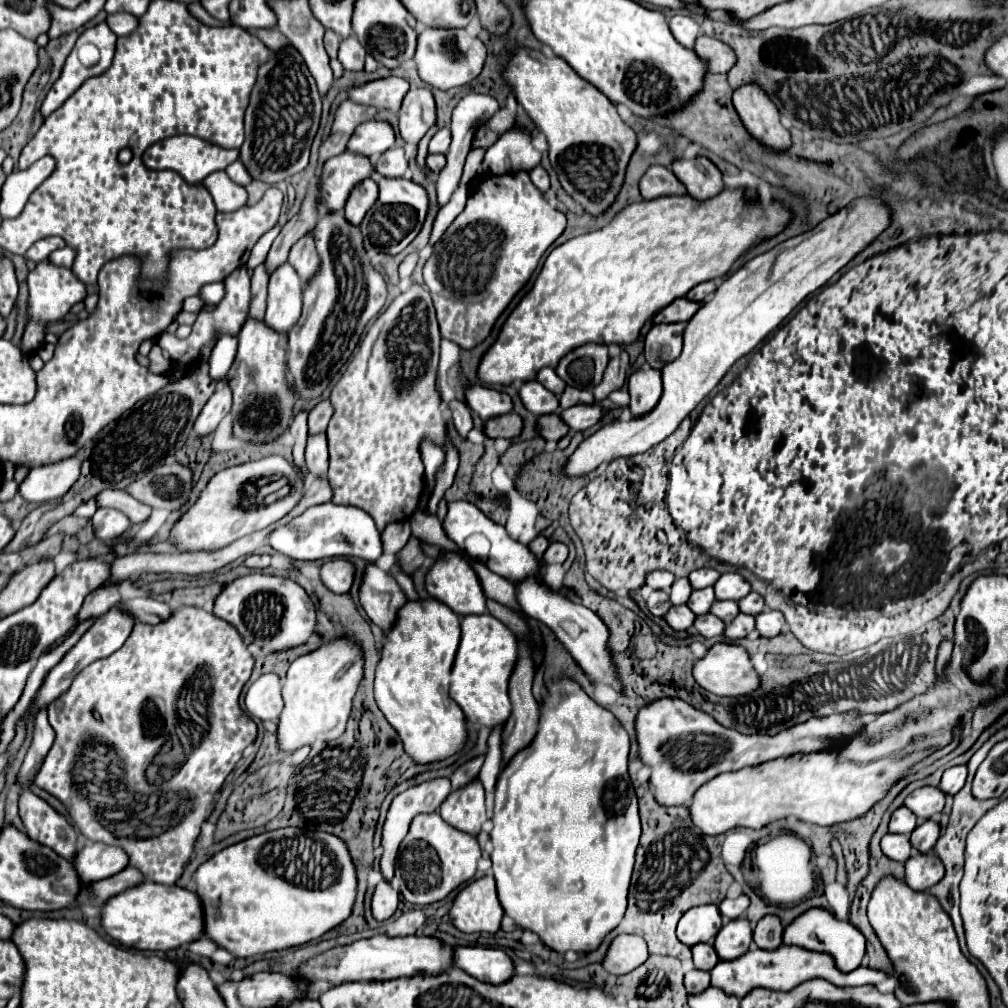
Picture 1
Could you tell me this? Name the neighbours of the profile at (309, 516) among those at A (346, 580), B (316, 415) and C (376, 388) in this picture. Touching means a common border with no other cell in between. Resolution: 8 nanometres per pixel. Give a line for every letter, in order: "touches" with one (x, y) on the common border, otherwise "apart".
A: touches (339, 556)
B: apart
C: touches (361, 509)

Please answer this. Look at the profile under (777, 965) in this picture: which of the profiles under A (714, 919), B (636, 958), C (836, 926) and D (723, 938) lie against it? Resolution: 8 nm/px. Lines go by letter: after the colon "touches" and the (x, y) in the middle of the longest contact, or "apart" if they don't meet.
A: apart
B: apart
C: touches (825, 953)
D: touches (736, 957)

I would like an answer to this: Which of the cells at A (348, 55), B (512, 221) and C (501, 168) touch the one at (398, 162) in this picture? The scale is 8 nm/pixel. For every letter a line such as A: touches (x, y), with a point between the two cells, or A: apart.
A: apart
B: apart
C: apart

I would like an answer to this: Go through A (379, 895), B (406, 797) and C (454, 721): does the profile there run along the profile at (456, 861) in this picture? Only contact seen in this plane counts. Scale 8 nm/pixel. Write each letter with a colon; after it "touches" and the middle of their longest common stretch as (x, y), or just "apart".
A: touches (398, 893)
B: touches (406, 835)
C: apart

